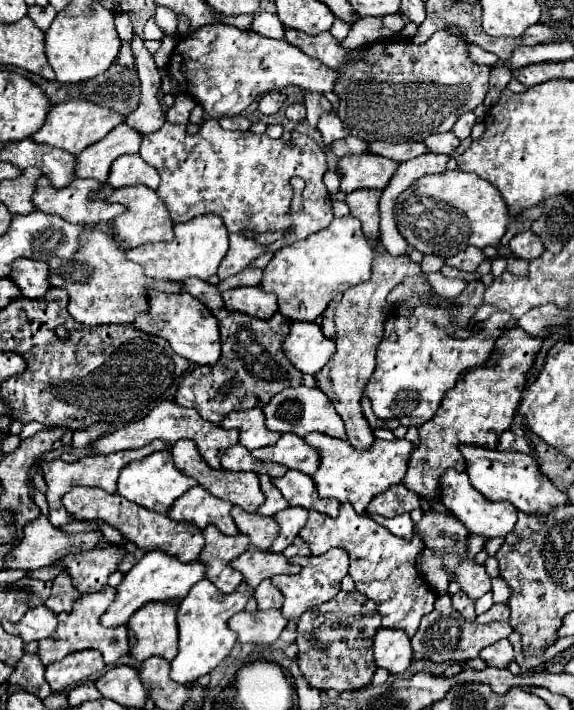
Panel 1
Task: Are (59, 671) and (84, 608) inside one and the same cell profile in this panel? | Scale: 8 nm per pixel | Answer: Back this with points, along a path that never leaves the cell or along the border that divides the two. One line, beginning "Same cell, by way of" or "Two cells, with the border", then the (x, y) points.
Two cells, with the border (45, 667), (65, 658), (68, 654), (89, 649), (99, 650), (107, 666)

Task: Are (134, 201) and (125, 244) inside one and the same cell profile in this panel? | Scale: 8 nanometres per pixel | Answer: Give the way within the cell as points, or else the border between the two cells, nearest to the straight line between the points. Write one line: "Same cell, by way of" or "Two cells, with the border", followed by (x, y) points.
Same cell, by way of (140, 223)

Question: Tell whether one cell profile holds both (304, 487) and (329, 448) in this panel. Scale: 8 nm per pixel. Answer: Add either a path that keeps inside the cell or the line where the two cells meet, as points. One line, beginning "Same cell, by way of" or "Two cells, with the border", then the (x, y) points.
Two cells, with the border (311, 475), (312, 480), (315, 482), (316, 485), (316, 492), (318, 493), (318, 496), (320, 496), (320, 498), (333, 498), (341, 503)

